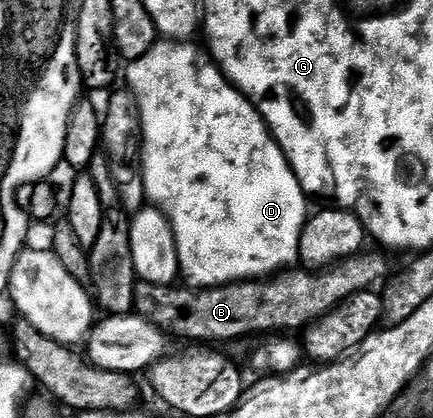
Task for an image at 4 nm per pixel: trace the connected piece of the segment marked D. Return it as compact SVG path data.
M171 38L157 42L145 56L131 61L127 68L126 88L136 99L136 105L140 111L144 192L153 200L151 203L165 216L173 230L177 244L177 258L180 263L179 275L183 279L188 279L185 281L194 288L219 288L221 284L238 284L241 280L259 281L261 278L268 278L273 274L291 269L299 261L299 240L310 217L310 210L308 210L310 200L304 187L298 182L294 170L288 165L287 156L276 144L276 139L272 137L268 125L264 123L251 100L247 100L240 91L229 84L227 76L213 63L207 51L199 52L192 42L177 42Z

